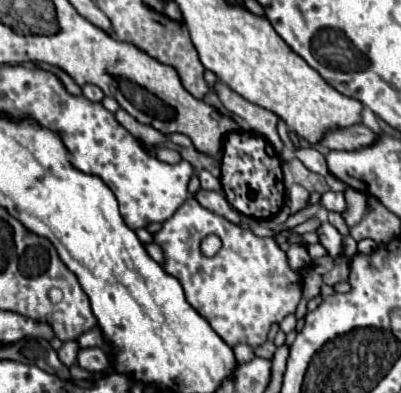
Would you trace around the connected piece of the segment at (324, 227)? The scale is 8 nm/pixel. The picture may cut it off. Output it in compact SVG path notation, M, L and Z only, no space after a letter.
M328 221L320 223L320 227L316 229L316 233L320 237L320 243L326 247L328 255L336 259L342 253L342 235Z

